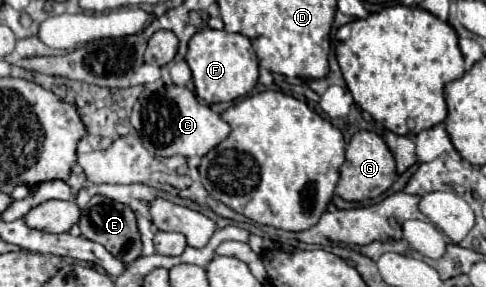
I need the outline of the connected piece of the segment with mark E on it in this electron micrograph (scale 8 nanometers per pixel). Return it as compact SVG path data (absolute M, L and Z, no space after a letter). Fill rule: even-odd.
M93 196L87 202L87 206L83 208L79 228L85 238L103 244L115 258L123 260L125 264L129 264L141 256L141 236L137 230L137 218L135 218L135 212L125 204L113 202L105 196Z

